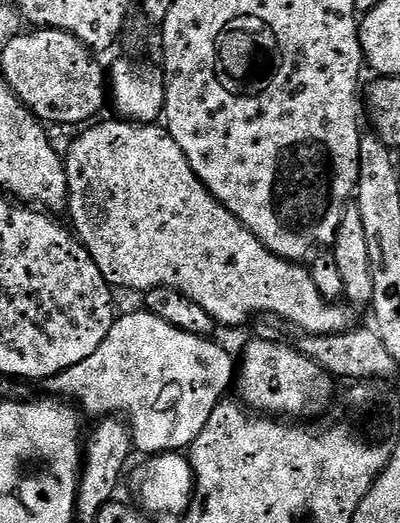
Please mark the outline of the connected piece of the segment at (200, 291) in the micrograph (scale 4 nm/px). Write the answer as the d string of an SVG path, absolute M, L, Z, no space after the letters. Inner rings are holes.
M115 119L116 121L101 120L101 125L93 124L93 129L85 128L80 138L69 147L68 153L64 157L64 166L68 176L68 208L67 216L72 216L71 228L75 236L86 247L86 251L91 255L92 261L102 271L102 275L107 279L108 284L120 289L140 289L147 291L158 287L170 287L182 291L194 303L198 303L208 312L209 315L221 326L240 325L243 321L248 321L251 317L255 319L263 318L265 315L275 317L281 322L293 325L304 335L330 335L331 333L344 333L347 329L353 328L352 313L347 309L349 306L331 305L326 298L320 294L320 289L316 286L316 281L304 270L305 266L300 263L287 261L284 257L274 255L257 239L236 216L229 211L225 205L217 199L208 188L194 175L186 155L182 155L182 147L174 143L174 139L168 134L167 128L160 123L133 123L127 119Z

